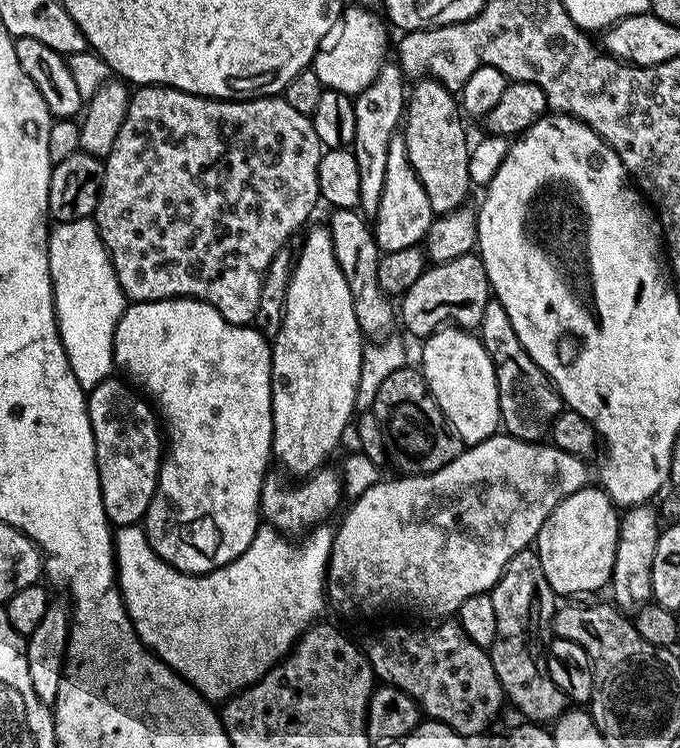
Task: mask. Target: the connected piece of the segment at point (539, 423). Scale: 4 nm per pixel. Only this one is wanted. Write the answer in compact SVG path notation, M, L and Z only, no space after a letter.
M494 298L489 299L486 310L482 314L478 335L486 346L494 366L494 374L498 382L498 406L500 407L500 422L503 431L508 431L507 435L514 440L531 442L531 440L540 440L543 436L545 439L549 435L554 418L562 410L560 392L552 385L552 379L538 366L538 362L534 362L534 358L530 358L530 354L522 346L522 342L518 342L518 334L514 334L510 314L506 314L506 306L502 306L502 302L498 302Z

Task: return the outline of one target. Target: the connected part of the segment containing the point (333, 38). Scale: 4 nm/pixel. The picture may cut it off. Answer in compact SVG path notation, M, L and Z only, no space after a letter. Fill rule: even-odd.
M350 4L341 11L340 17L322 36L312 63L312 70L325 89L357 96L377 77L388 58L389 29L381 20L362 6Z

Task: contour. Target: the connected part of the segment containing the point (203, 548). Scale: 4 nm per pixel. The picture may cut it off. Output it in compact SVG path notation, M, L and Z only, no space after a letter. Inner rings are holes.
M177 298L174 300L142 300L139 302L132 302L125 307L122 318L118 322L118 326L114 330L114 358L116 359L115 367L120 368L124 372L128 372L127 379L131 381L137 389L143 392L143 395L147 397L149 401L154 405L155 411L158 413L159 419L162 421L162 432L166 437L166 451L163 453L160 462L160 473L158 474L158 482L156 483L156 489L154 490L154 498L150 502L147 514L144 515L142 521L142 527L145 534L148 535L148 541L150 546L162 557L163 560L170 566L174 566L180 572L191 572L193 574L203 574L206 572L213 572L218 570L222 566L226 566L230 562L234 562L236 559L244 553L250 546L250 542L254 538L257 528L261 527L262 517L260 515L260 495L262 494L262 486L264 485L264 477L269 475L270 468L268 468L268 460L273 459L272 455L272 344L269 337L264 336L258 331L255 326L249 326L246 324L231 324L226 322L226 318L222 318L222 314L214 306L210 306L204 300L194 300L191 298Z

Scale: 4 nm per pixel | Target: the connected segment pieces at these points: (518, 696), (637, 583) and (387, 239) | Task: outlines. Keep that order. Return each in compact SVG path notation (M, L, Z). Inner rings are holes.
M531 547L523 548L510 562L506 562L504 573L492 587L494 615L498 618L498 634L490 649L494 674L498 674L498 682L502 686L507 703L513 704L528 722L547 725L559 720L560 716L569 711L570 701L558 686L554 686L554 678L550 678L550 670L546 666L546 645L550 639L552 620L556 617L558 597L552 591L550 582L546 582L546 574L542 574L542 562Z
M651 503L638 504L635 508L629 508L621 515L620 533L618 534L618 546L616 547L616 557L614 558L614 570L610 581L611 603L625 614L635 614L652 600L650 590L650 570L654 570L654 549L658 546L658 538L662 531L662 516L659 511L652 509Z
M397 134L390 142L390 154L386 154L386 186L382 190L378 210L374 213L376 245L381 253L415 248L423 241L433 219L430 198L426 198L426 190L422 190L422 182L418 182L414 166L410 166L403 135Z

